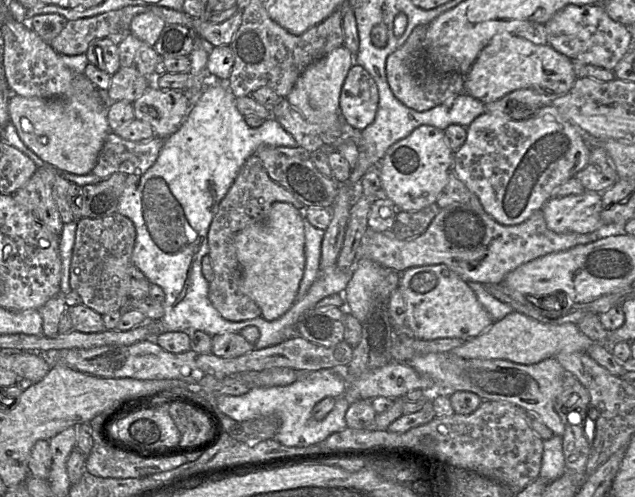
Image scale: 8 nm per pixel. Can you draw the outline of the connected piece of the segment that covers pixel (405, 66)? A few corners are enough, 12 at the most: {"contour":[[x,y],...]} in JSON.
{"contour":[[427,27],[386,60],[402,104],[430,110],[464,93],[465,75],[429,66]]}

